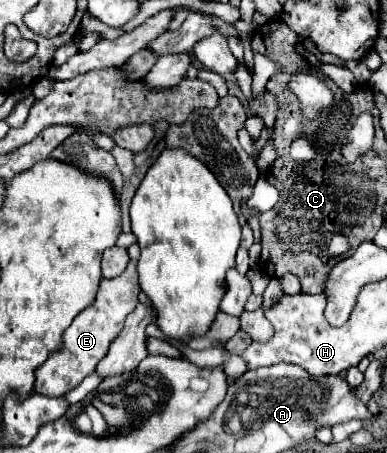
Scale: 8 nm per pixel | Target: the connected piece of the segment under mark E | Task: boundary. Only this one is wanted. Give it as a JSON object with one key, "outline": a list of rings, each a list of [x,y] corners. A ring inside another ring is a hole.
{"outline":[[[130,260],[122,276],[100,282],[96,300],[74,318],[74,322],[62,336],[60,350],[52,352],[46,364],[36,368],[34,390],[46,396],[64,396],[66,392],[76,388],[86,376],[90,376],[96,370],[96,364],[106,356],[110,340],[114,340],[114,336],[122,330],[126,316],[136,308],[138,294],[140,286],[138,286],[137,261]]]}

